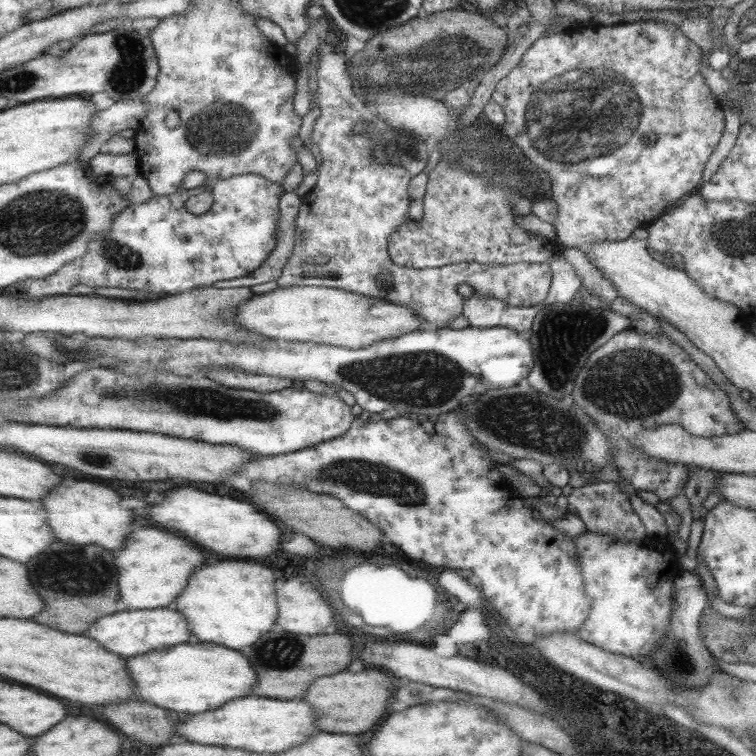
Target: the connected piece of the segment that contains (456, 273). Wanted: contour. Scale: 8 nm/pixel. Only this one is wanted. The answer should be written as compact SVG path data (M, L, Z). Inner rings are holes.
M324 44L320 62L319 100L322 114L314 125L313 142L319 146L323 156L322 165L318 167L319 179L310 194L304 196L304 204L297 220L298 240L295 253L284 268L278 284L282 288L302 286L334 287L355 292L362 296L370 296L382 300L390 300L392 304L400 304L410 308L418 317L427 321L428 326L438 329L450 327L449 322L459 317L463 310L462 296L458 293L458 284L466 283L474 288L475 294L505 300L516 307L531 307L542 303L548 296L551 287L551 265L540 263L518 263L510 265L480 264L478 262L460 262L446 265L443 268L430 267L411 269L397 265L389 256L389 236L398 231L402 224L411 221L408 215L410 198L408 184L411 174L402 165L378 163L374 159L374 148L370 136L355 131L358 124L367 120L342 98L339 86L335 86L324 76L324 60L330 54L346 54L345 48L336 52L336 47Z

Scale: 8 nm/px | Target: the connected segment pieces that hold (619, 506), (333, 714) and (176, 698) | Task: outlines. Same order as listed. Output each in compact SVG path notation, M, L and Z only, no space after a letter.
M597 481L567 490L569 508L584 521L588 531L609 534L620 539L641 539L646 537L643 519L636 514L630 496L622 491L616 481Z
M362 670L358 674L340 672L336 676L323 676L318 684L310 688L306 694L306 702L314 704L318 714L318 727L322 731L338 732L338 734L362 734L372 730L382 718L386 718L390 698L394 694L394 684L390 676L380 670Z
M180 644L174 648L160 648L150 652L150 656L130 658L130 672L134 674L134 684L138 688L138 698L148 700L176 712L188 715L214 711L226 702L248 696L254 690L256 678L254 662L234 650L220 644Z

